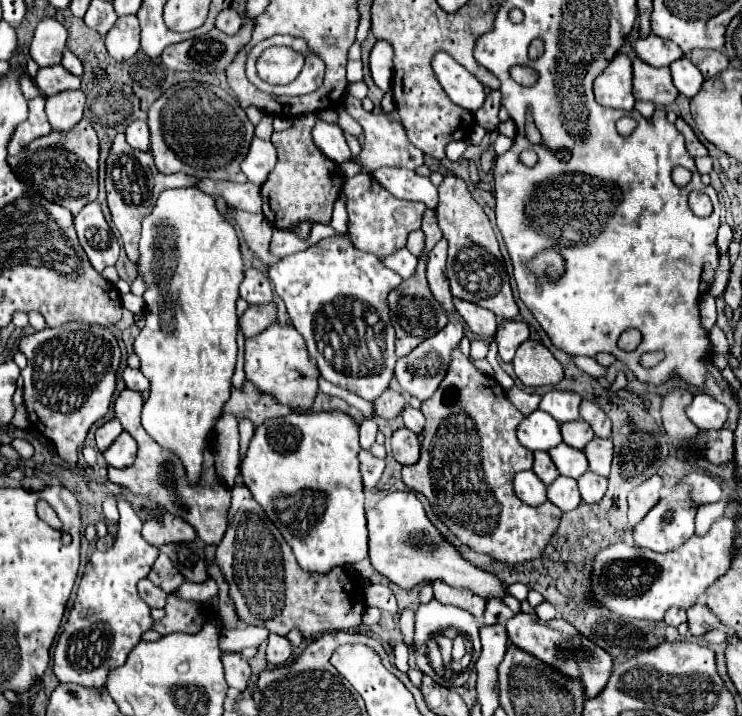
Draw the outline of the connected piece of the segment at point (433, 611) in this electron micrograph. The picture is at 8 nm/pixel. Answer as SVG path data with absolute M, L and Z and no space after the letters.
M436 599L430 601L430 603L426 603L426 605L420 605L418 611L416 611L416 637L414 637L414 641L416 641L416 651L414 651L414 657L416 657L416 663L418 663L418 667L422 669L424 675L432 677L432 679L434 679L436 683L440 683L440 685L448 685L448 681L446 681L444 677L440 677L440 675L434 673L434 669L430 667L430 659L428 659L428 655L426 655L426 653L428 653L426 641L432 639L432 637L436 637L436 635L440 635L440 633L442 633L444 629L448 629L448 627L454 627L454 629L458 629L460 633L464 633L464 635L470 639L473 646L471 663L460 675L460 686L462 686L468 680L470 673L474 670L475 663L481 653L478 621L476 621L474 615L470 615L468 611L464 611L464 609L460 609L460 607L452 607L452 605L440 605Z

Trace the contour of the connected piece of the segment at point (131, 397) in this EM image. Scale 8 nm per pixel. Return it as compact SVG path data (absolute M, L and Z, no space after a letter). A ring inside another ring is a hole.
M124 389L120 393L120 397L116 399L116 417L122 423L124 431L128 431L136 443L138 443L138 455L136 461L130 467L124 469L114 469L112 466L107 467L107 479L112 483L124 485L130 491L134 491L136 495L146 495L152 501L158 501L164 509L184 521L188 521L194 529L196 535L206 543L206 545L216 545L220 543L220 539L224 537L224 531L228 527L228 509L230 509L230 487L226 487L216 471L214 471L214 457L212 451L206 449L206 457L204 457L204 467L202 467L202 477L200 483L196 487L192 487L186 479L184 467L180 463L180 459L172 453L168 453L164 447L156 445L156 441L144 431L142 423L140 423L140 411L142 411L142 395L130 389ZM160 493L160 495L158 495Z

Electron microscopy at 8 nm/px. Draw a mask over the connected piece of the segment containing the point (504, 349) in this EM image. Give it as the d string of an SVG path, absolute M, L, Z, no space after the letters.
M500 321L494 341L498 345L498 355L502 361L512 361L516 349L528 339L528 335L530 331L524 321Z

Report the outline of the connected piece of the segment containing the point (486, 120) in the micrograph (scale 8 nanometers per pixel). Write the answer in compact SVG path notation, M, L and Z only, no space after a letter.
M492 91L492 93L486 97L484 105L474 113L474 121L476 121L480 127L492 131L492 129L496 129L496 127L500 125L498 111L500 111L500 91Z

